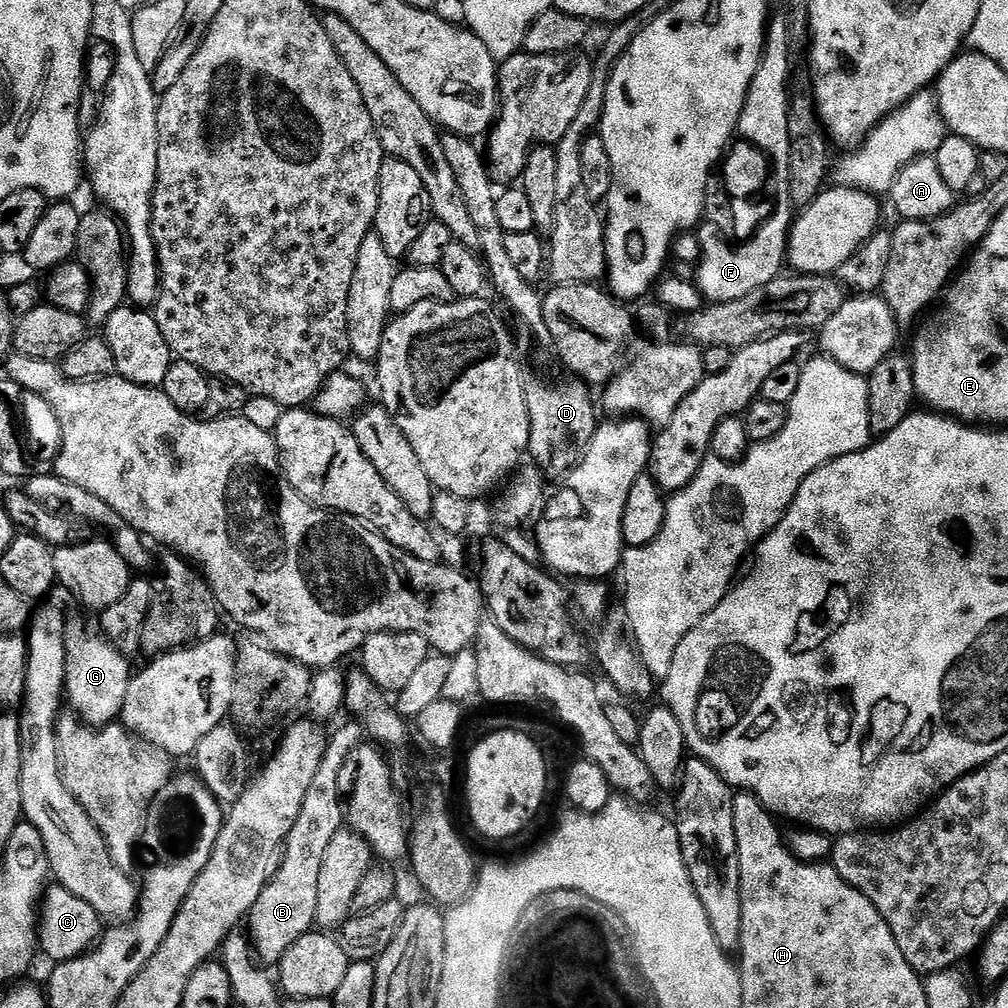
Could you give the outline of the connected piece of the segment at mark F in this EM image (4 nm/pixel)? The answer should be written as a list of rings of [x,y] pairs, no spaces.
[[[774,210],[768,220],[749,240],[737,243],[737,248],[731,248],[720,237],[720,232],[712,224],[701,223],[700,232],[700,268],[695,269],[694,283],[700,289],[700,295],[705,301],[721,304],[734,298],[743,298],[758,290],[758,286],[766,286],[766,282],[785,271],[788,258],[788,234],[792,230],[793,221],[780,220],[779,211]]]

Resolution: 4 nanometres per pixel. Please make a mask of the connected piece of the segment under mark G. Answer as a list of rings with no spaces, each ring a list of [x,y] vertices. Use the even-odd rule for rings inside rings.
[[[69,615],[65,619],[64,649],[66,650],[64,691],[67,703],[68,700],[72,703],[71,711],[79,716],[83,723],[91,726],[93,729],[104,728],[107,724],[117,723],[120,720],[120,711],[124,708],[126,690],[130,686],[134,675],[134,668],[128,665],[129,657],[108,639],[99,623],[91,624],[84,616]]]

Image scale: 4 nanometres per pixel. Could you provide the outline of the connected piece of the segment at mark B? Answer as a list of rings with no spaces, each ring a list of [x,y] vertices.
[[[352,723],[342,725],[333,736],[331,733],[327,737],[328,745],[322,766],[318,766],[318,774],[314,774],[314,782],[302,801],[302,811],[298,813],[298,819],[294,821],[288,839],[284,841],[282,859],[275,865],[272,875],[268,877],[268,884],[262,894],[258,894],[258,902],[254,902],[246,917],[247,935],[251,939],[255,955],[265,965],[279,965],[286,950],[290,950],[290,946],[298,942],[298,938],[313,931],[316,924],[318,873],[322,871],[322,857],[334,834],[341,832],[346,824],[346,808],[342,796],[340,800],[340,771],[344,768],[344,760],[351,761],[356,749],[366,740],[364,725]]]

